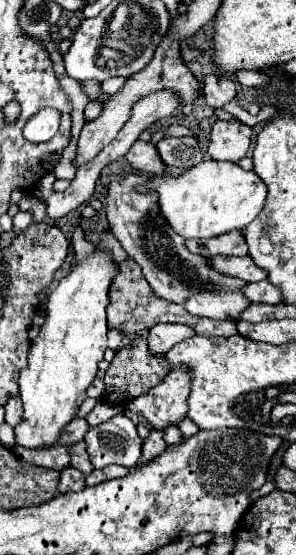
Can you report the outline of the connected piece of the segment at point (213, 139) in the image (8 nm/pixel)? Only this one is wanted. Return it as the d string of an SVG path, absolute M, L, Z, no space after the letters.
M215 121L207 143L207 155L219 161L237 161L245 157L251 143L251 127L233 121Z

